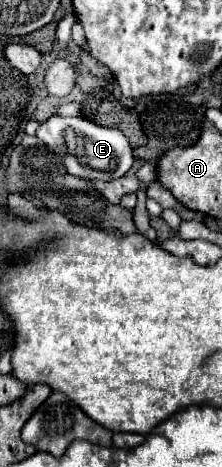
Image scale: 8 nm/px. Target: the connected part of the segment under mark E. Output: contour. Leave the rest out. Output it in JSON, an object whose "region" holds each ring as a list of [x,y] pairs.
{"region":[[[51,116],[45,120],[39,130],[37,138],[41,138],[65,164],[67,172],[87,180],[115,180],[125,176],[133,162],[133,148],[125,134],[117,128],[97,126],[85,118],[65,118],[65,116]]]}

